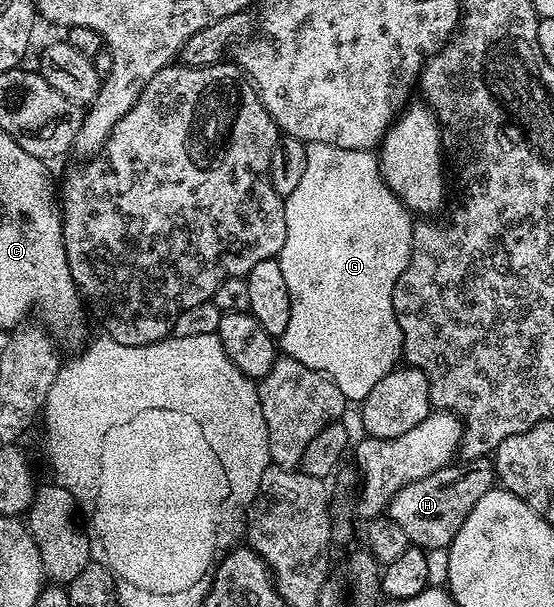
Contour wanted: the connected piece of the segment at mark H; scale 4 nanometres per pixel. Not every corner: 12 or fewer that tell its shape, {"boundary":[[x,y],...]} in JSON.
{"boundary":[[489,458],[404,485],[388,517],[413,546],[449,548],[496,485]]}

